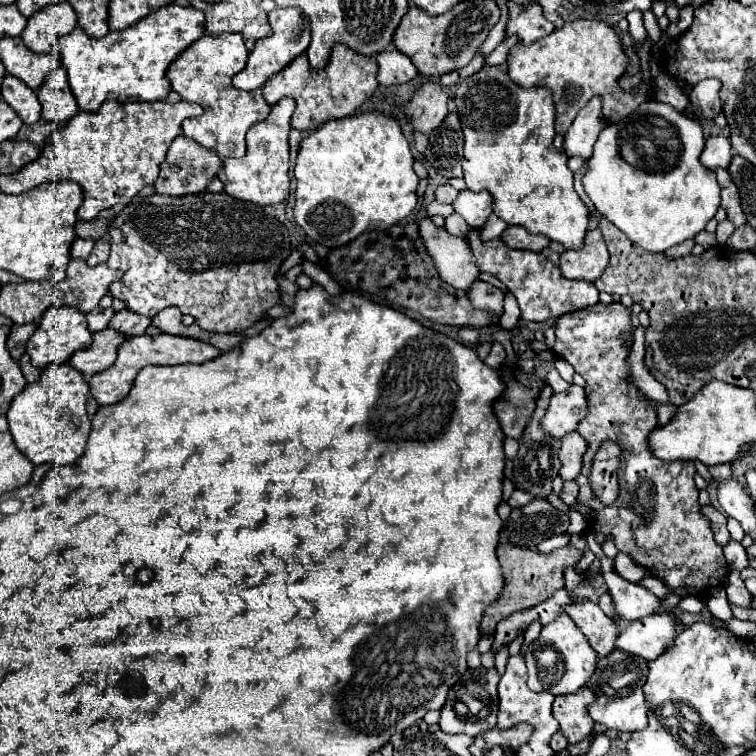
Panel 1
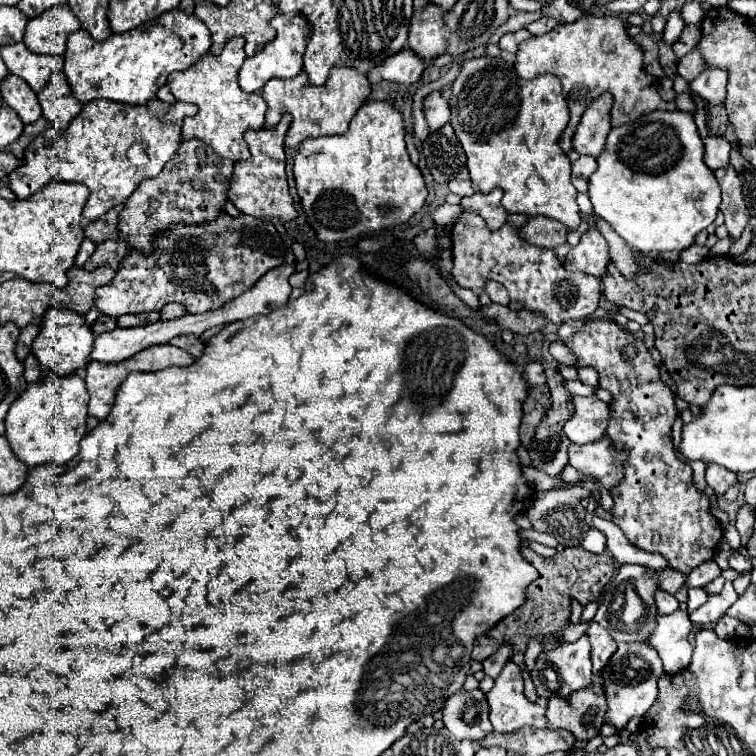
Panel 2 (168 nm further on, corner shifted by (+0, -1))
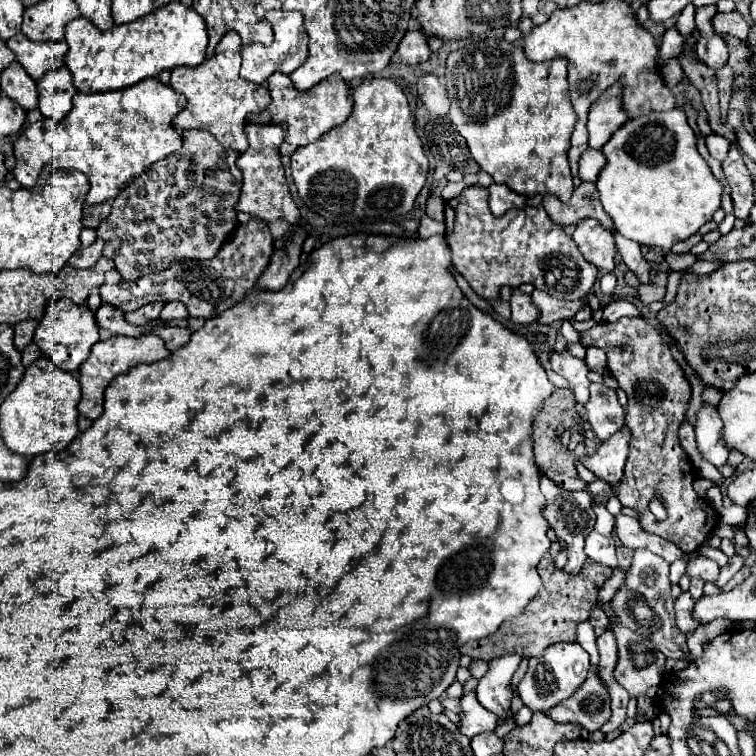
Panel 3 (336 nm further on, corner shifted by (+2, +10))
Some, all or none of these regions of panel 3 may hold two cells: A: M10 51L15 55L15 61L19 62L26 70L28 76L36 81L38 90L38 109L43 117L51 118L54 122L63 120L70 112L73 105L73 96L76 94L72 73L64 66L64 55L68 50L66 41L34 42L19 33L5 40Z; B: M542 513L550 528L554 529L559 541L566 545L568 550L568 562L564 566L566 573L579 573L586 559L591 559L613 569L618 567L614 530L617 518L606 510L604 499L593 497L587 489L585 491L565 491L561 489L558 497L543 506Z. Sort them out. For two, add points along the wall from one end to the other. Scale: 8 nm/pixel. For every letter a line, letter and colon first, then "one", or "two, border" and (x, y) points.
A: two, border (63, 66), (61, 65), (48, 71), (36, 81)
B: two, border (592, 496), (594, 523), (584, 539), (584, 552), (587, 558)

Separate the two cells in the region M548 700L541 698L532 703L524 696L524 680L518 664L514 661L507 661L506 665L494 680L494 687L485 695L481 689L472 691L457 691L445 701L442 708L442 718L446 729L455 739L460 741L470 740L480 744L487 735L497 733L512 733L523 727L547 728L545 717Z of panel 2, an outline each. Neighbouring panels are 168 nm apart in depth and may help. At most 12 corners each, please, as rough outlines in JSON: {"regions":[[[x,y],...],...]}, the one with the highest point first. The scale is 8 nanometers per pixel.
{"regions":[[[507,661],[485,695],[497,733],[547,728],[548,700],[524,696],[518,664]],[[457,691],[441,721],[455,739],[480,744],[494,732],[485,693]]]}

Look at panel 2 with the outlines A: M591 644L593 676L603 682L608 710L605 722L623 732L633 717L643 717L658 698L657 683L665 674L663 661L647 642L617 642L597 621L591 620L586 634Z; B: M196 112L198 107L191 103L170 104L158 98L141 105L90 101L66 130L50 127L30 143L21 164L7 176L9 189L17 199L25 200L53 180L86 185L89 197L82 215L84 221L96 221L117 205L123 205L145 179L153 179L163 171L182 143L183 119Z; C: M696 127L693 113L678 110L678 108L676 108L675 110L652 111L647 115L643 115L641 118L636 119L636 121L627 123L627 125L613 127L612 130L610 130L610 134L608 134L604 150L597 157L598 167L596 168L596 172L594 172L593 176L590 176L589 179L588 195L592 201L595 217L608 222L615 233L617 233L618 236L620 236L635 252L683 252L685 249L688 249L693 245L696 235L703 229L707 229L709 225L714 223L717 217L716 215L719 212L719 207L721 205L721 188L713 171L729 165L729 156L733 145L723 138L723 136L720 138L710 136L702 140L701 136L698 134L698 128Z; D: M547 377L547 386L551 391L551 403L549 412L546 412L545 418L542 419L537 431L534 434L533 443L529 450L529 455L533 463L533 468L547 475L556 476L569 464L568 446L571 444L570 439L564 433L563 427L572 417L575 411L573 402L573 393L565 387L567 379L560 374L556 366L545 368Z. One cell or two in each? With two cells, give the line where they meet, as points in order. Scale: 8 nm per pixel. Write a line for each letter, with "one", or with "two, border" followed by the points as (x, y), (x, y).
A: two, border (617, 642), (616, 649), (601, 670), (600, 677)
B: one
C: two, border (703, 140), (703, 162), (712, 172)
D: one

